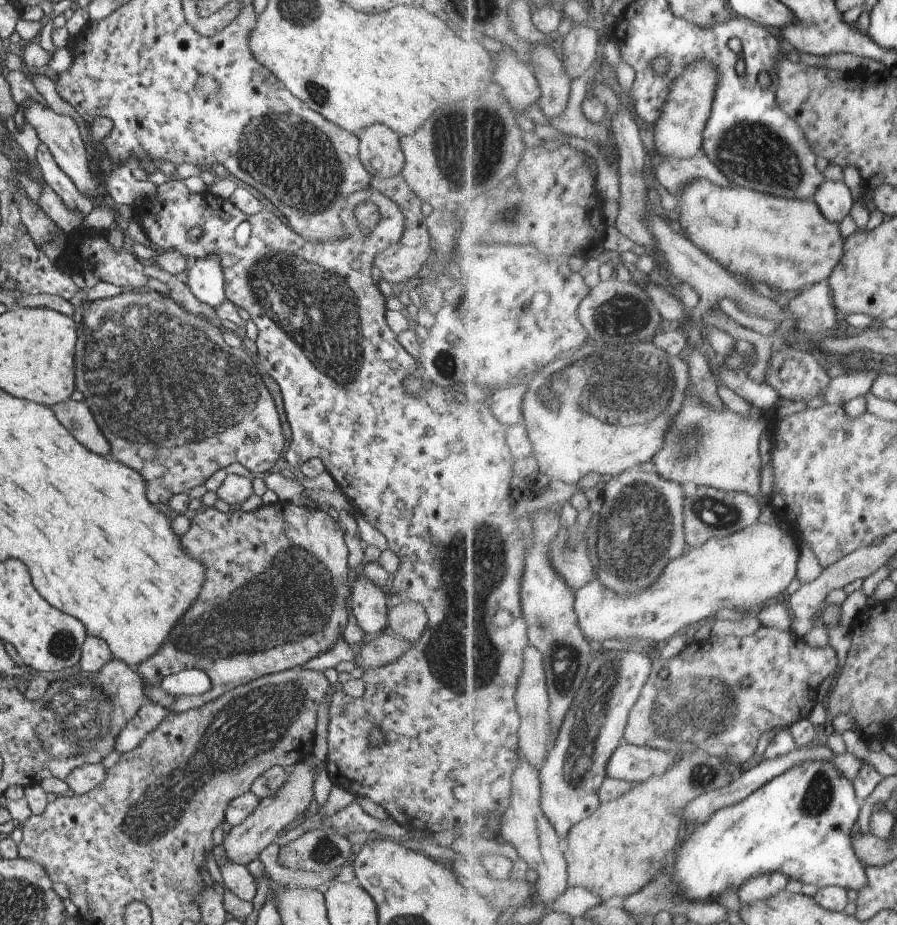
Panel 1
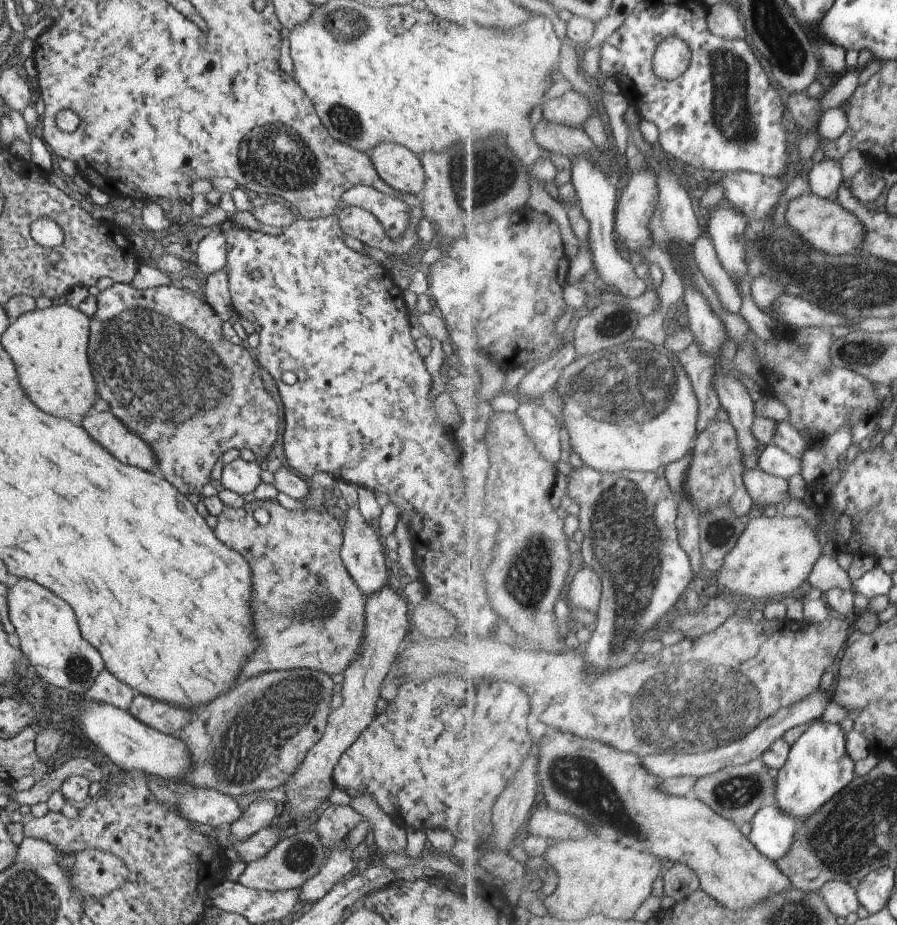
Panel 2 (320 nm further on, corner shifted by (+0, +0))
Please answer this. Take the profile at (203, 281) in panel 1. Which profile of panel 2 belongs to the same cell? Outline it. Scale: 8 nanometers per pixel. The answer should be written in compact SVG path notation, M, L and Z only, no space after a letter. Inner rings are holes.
M214 228L199 240L192 262L198 266L202 273L208 275L223 269L225 261L226 240L223 228Z

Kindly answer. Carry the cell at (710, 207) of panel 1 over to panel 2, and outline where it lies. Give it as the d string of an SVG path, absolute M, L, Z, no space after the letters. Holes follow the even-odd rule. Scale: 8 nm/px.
M813 194L799 196L789 202L785 212L785 222L801 234L805 244L809 242L816 251L833 255L855 253L865 242L865 228L855 214L845 210L844 206L836 199L821 198Z

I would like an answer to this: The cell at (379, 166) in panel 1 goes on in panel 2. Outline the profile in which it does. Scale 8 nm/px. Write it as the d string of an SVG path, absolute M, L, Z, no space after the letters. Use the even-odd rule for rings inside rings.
M377 144L369 152L377 176L393 190L418 196L423 188L423 170L413 152L399 144Z

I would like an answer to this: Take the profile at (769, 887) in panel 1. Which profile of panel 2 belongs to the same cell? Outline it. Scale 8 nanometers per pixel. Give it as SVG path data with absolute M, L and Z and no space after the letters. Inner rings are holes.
M773 802L757 813L749 838L774 862L784 857L792 847L795 830L799 824L799 818L787 814L777 802Z

